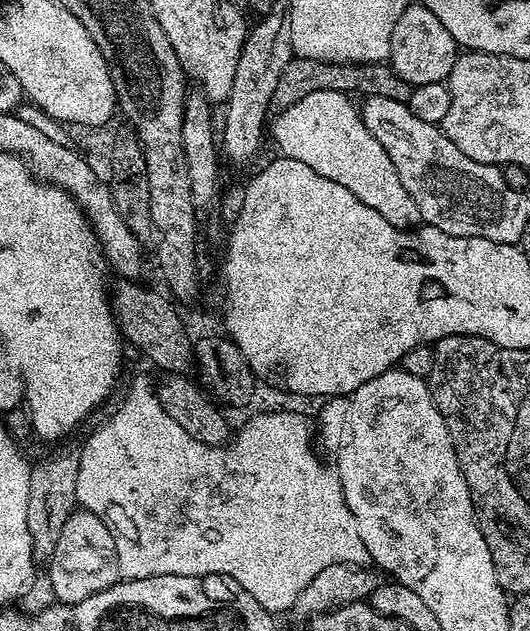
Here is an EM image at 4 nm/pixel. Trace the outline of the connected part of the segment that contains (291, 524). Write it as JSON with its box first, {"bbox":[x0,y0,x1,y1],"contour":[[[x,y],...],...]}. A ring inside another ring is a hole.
{"bbox":[76,377,370,615],"contour":[[[136,377],[124,402],[112,413],[109,421],[104,421],[88,437],[84,449],[79,452],[80,466],[78,467],[78,491],[76,503],[81,510],[98,515],[106,523],[106,527],[114,535],[114,547],[118,555],[118,567],[121,578],[129,581],[146,579],[154,575],[222,575],[242,583],[267,613],[273,615],[287,614],[292,605],[306,591],[310,579],[323,571],[325,567],[335,565],[358,565],[361,567],[369,564],[370,558],[366,547],[362,543],[362,535],[358,532],[358,519],[354,519],[354,511],[346,503],[346,495],[342,491],[340,474],[331,464],[323,465],[318,454],[312,450],[312,429],[308,421],[300,413],[291,413],[288,409],[276,409],[273,413],[256,413],[240,429],[240,434],[231,443],[222,445],[207,445],[194,435],[188,435],[166,413],[159,401],[157,386],[152,385],[148,377]]]}

